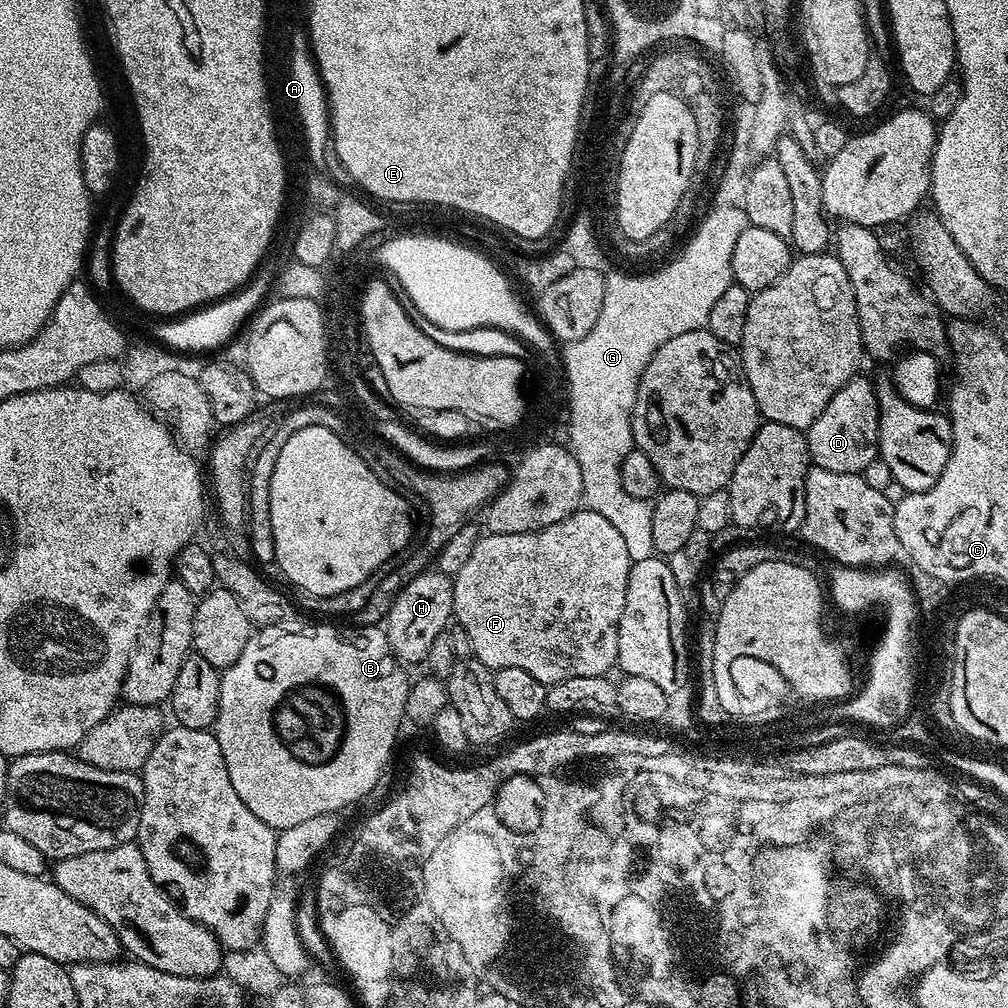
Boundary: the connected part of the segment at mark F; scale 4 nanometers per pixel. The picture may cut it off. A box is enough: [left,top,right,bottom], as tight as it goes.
[452,510,633,685]

